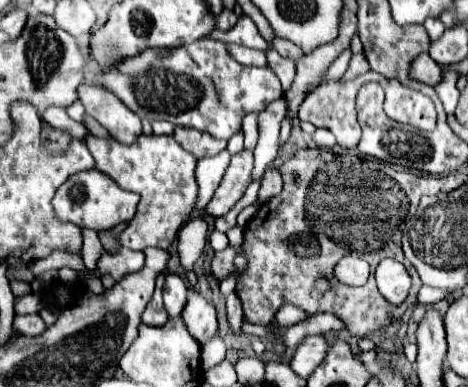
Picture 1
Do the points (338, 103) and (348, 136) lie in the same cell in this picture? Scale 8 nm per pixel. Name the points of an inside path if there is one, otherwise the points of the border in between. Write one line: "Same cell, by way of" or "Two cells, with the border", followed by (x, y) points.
Same cell, by way of (347, 118)

